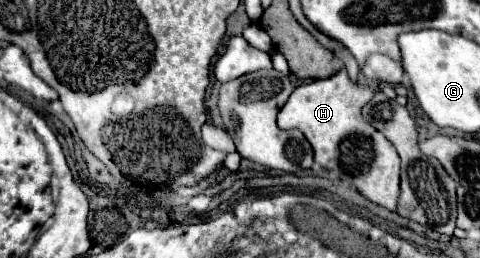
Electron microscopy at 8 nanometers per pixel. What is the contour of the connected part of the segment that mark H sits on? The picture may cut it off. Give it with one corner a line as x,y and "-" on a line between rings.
346,69
330,79
316,79
294,89
278,113
280,129
300,129
314,149
314,161
336,171
370,201
396,211
400,197
400,157
394,145
362,117
362,107
374,97
370,85
352,83

